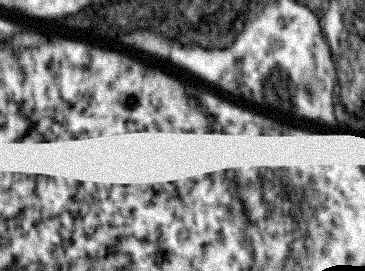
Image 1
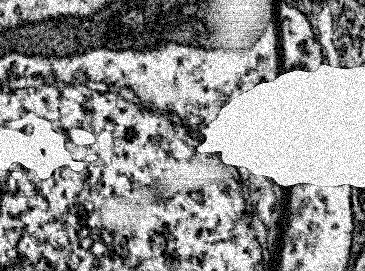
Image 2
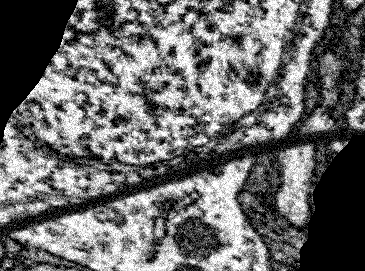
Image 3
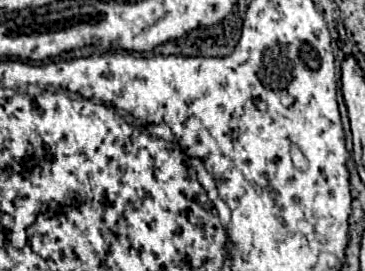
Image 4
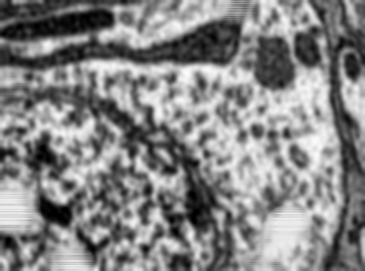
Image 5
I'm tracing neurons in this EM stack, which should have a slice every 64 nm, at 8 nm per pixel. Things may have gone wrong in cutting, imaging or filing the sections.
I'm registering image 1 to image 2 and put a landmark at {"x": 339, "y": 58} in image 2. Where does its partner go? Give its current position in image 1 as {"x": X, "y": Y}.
{"x": 347, "y": 66}

